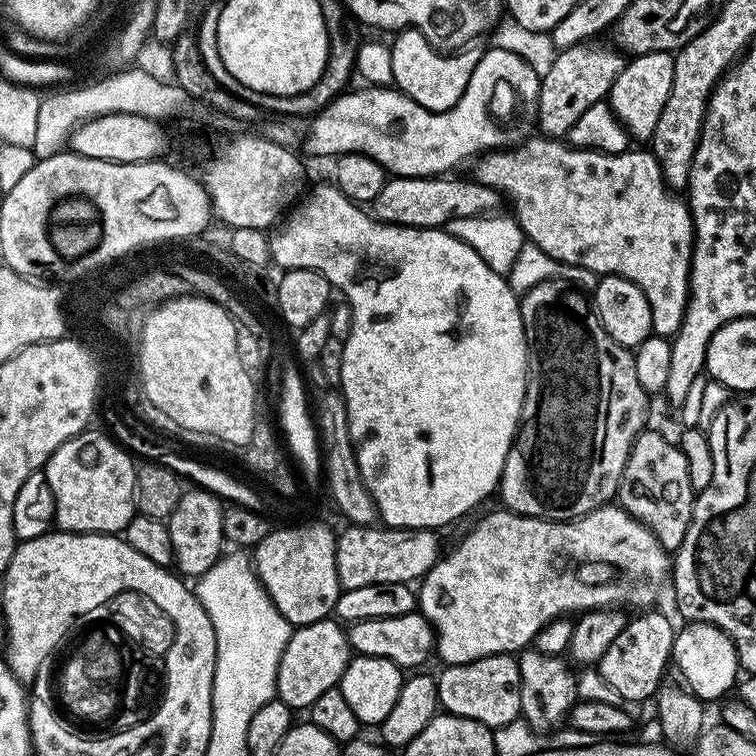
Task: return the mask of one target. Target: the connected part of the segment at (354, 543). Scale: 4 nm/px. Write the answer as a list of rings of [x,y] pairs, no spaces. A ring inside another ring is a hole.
[[[354,524],[336,537],[336,565],[341,589],[356,590],[374,583],[411,585],[424,577],[440,559],[440,540],[431,528],[389,528]]]

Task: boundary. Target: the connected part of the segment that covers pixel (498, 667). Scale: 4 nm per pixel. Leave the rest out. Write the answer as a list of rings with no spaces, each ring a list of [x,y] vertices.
[[[505,654],[503,656],[487,656],[486,658],[478,658],[474,662],[466,662],[465,664],[450,664],[443,669],[444,673],[439,673],[436,689],[438,690],[438,698],[440,699],[439,707],[443,709],[447,715],[461,716],[462,718],[470,718],[474,722],[482,722],[486,727],[493,730],[506,726],[510,722],[521,719],[520,714],[520,661],[515,655]]]

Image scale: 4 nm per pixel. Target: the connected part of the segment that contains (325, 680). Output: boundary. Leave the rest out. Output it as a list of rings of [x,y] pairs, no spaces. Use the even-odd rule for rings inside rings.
[[[329,618],[313,624],[299,625],[293,631],[278,666],[276,675],[278,699],[287,708],[293,710],[311,708],[314,698],[319,698],[321,694],[326,694],[326,690],[339,685],[342,674],[353,655],[353,648],[348,643],[347,631],[335,619]]]

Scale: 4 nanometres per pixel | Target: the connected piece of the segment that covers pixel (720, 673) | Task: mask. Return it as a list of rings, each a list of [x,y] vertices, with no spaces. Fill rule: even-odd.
[[[688,622],[677,631],[672,643],[671,663],[680,671],[679,679],[688,691],[694,693],[699,700],[711,702],[727,697],[728,692],[737,687],[736,672],[741,671],[740,660],[736,657],[734,642],[721,628],[713,624]]]

